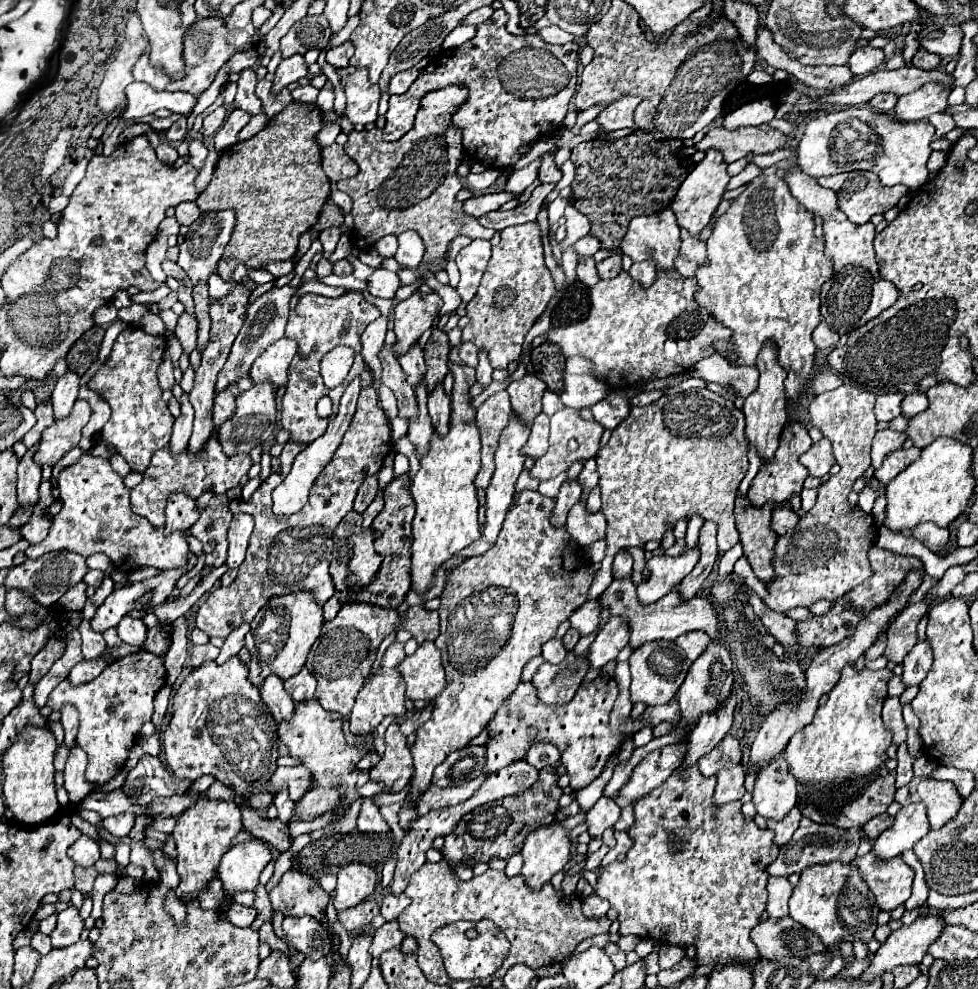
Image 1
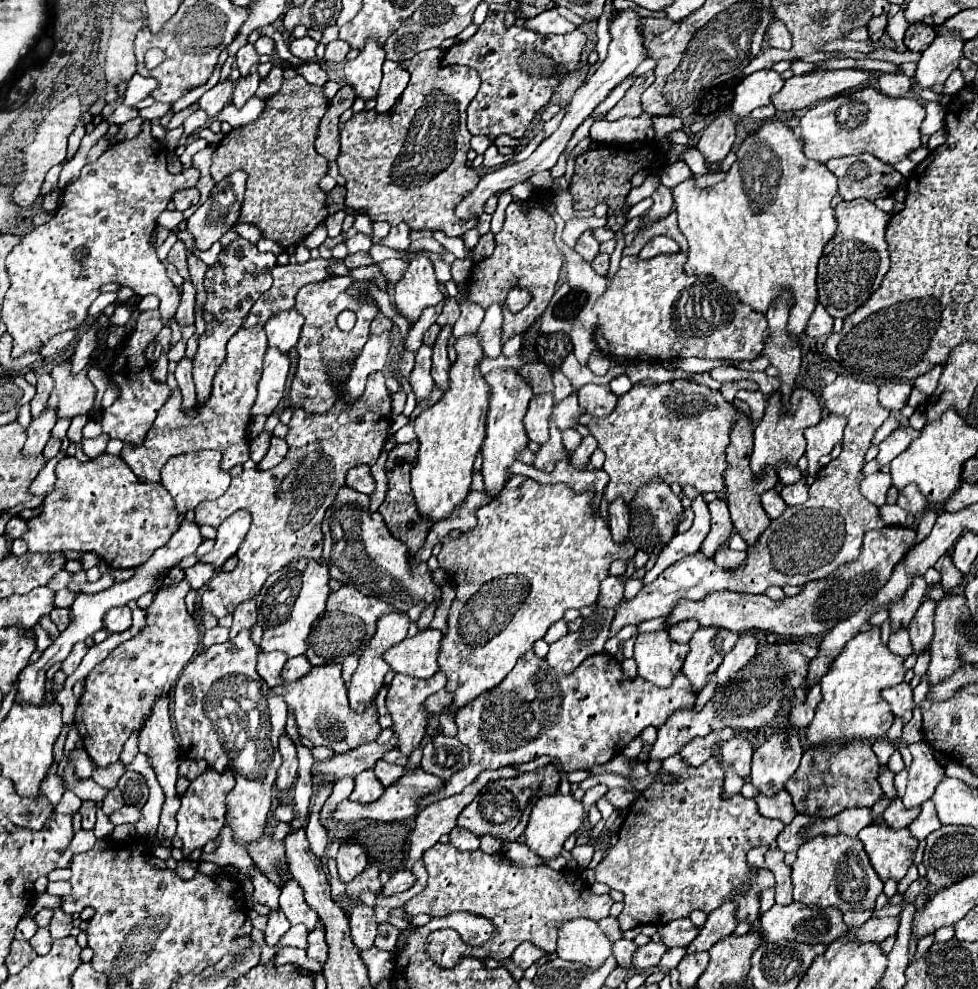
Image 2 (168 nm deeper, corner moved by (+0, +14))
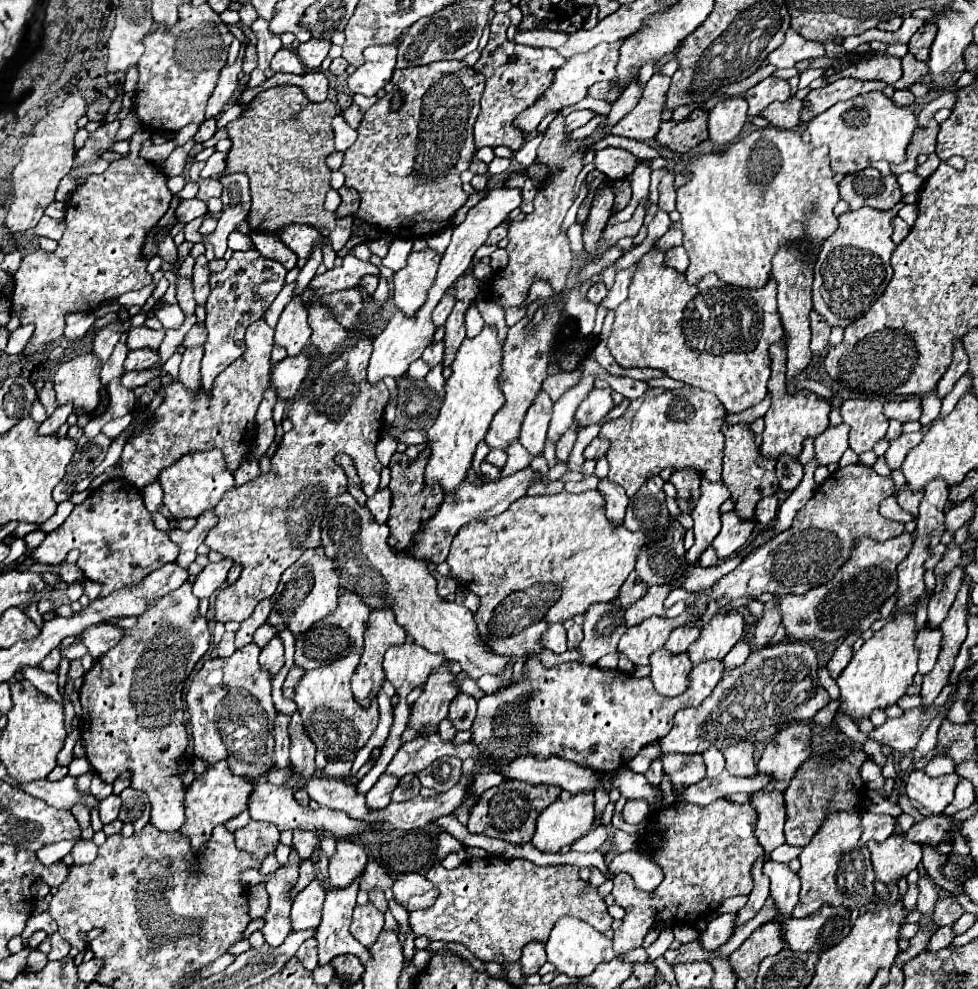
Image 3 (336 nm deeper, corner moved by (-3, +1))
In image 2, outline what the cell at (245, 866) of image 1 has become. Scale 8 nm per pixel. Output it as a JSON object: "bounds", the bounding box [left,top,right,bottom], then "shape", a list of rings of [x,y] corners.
{"bounds":[173,630,287,846],"shape":[[[241,630],[239,636],[231,638],[225,644],[215,644],[203,652],[199,652],[181,672],[175,686],[175,706],[173,716],[177,724],[177,732],[181,738],[183,756],[187,758],[203,758],[207,764],[215,764],[217,770],[229,768],[235,774],[235,788],[227,796],[227,822],[233,828],[235,842],[247,846],[253,840],[259,840],[263,834],[265,818],[271,806],[271,792],[277,778],[277,768],[281,766],[279,754],[279,736],[285,730],[287,720],[287,704],[281,696],[269,696],[269,686],[259,678],[257,666],[259,646],[253,644],[251,632]]]}

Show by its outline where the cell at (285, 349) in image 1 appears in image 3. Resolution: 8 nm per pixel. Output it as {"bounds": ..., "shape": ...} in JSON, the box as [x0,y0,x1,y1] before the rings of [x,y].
{"bounds":[274,299,310,355],"shape":[[[292,299],[286,309],[282,311],[278,325],[276,325],[276,335],[274,335],[274,345],[284,347],[288,355],[298,355],[306,347],[310,339],[310,325],[308,325],[308,311],[300,303],[300,299]]]}

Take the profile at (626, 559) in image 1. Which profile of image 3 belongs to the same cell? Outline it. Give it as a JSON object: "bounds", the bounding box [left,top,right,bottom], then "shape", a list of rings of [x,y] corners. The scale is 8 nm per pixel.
{"bounds":[598,479,628,525],"shape":[[[602,479],[598,485],[598,491],[606,497],[606,517],[612,525],[622,525],[624,523],[624,513],[628,507],[628,497],[622,491],[622,487],[618,487],[616,483],[608,483],[608,479]]]}

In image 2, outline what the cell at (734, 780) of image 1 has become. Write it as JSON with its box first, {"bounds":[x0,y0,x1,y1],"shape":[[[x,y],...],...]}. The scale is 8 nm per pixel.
{"bounds":[721,734,753,778],"shape":[[[735,734],[735,738],[723,742],[721,744],[721,754],[723,754],[723,760],[727,760],[741,778],[749,776],[753,746],[745,736]]]}

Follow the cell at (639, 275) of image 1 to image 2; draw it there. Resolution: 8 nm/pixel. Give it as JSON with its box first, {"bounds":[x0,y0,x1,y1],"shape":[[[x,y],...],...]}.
{"bounds":[639,236,679,260],"shape":[[[657,236],[639,252],[639,258],[647,260],[647,258],[653,258],[663,252],[679,252],[679,244],[675,240],[671,240],[669,236]]]}

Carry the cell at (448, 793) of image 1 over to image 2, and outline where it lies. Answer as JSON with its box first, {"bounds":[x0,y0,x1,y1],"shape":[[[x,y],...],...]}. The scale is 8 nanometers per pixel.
{"bounds":[331,770,443,822],"shape":[[[417,770],[417,772],[409,772],[405,774],[397,784],[389,786],[383,796],[371,804],[361,804],[361,802],[351,802],[351,800],[343,800],[331,814],[333,820],[339,820],[339,822],[353,822],[353,820],[361,820],[361,818],[371,818],[371,820],[379,820],[379,822],[393,822],[393,820],[405,820],[405,818],[411,818],[417,814],[419,810],[419,800],[431,792],[437,792],[443,788],[443,780],[433,776],[433,774],[427,774],[423,770]]]}

